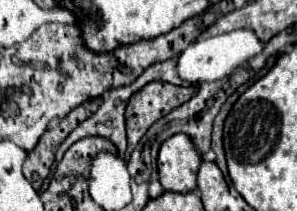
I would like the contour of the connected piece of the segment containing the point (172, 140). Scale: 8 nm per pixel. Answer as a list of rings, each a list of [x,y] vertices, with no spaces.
[[[185,133],[169,137],[159,149],[159,181],[165,191],[189,193],[197,187],[201,155]]]

